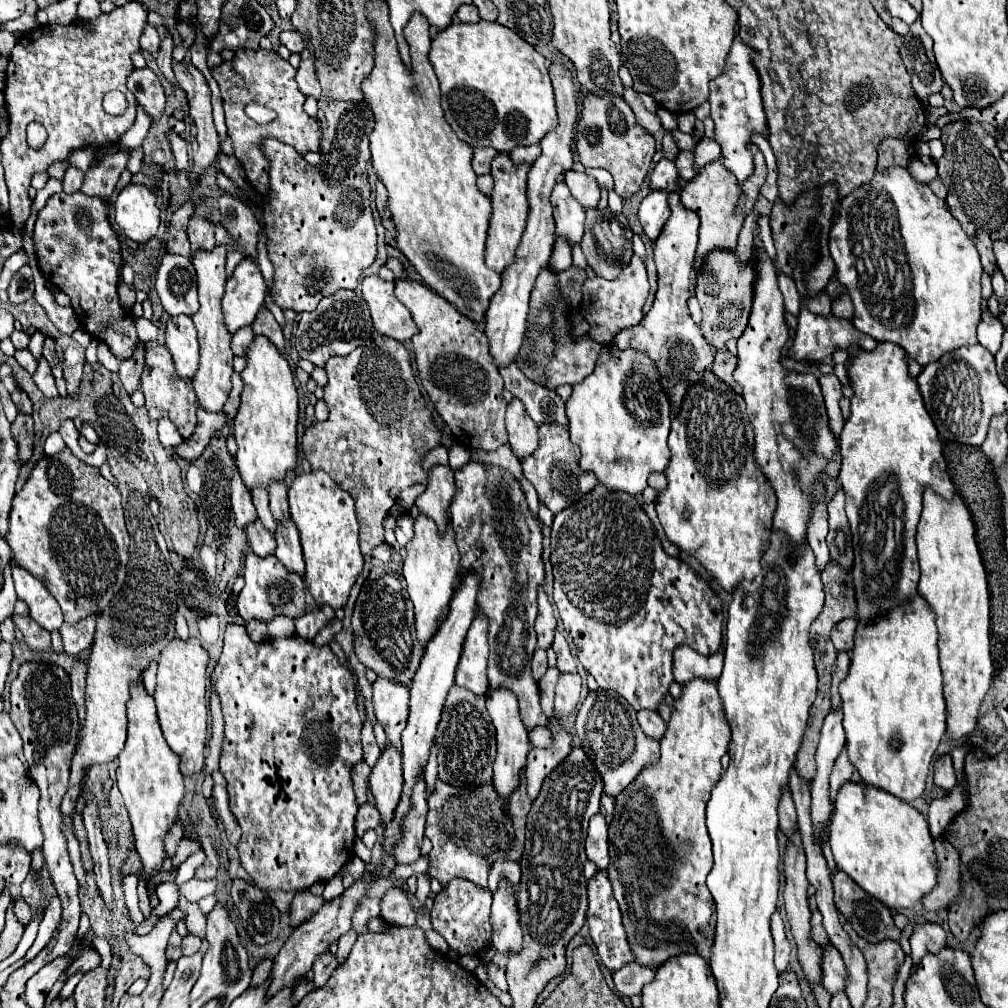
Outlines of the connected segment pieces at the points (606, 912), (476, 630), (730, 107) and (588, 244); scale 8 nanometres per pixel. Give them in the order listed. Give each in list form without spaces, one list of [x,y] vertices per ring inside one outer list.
[[[598,871],[590,881],[588,881],[588,927],[590,927],[590,937],[594,939],[594,945],[598,949],[598,955],[602,959],[602,963],[610,969],[616,971],[622,965],[634,961],[632,951],[628,949],[628,941],[626,941],[626,933],[622,927],[622,917],[620,917],[620,909],[618,903],[612,895],[612,885],[608,881],[608,873],[606,871]]]
[[[478,613],[468,629],[464,651],[456,671],[456,685],[470,689],[476,695],[488,693],[488,617]]]
[[[736,37],[730,49],[724,73],[716,77],[710,85],[714,139],[722,147],[720,161],[730,173],[736,175],[740,183],[744,183],[744,179],[754,173],[754,157],[748,149],[748,145],[752,145],[752,137],[764,135],[768,129],[762,95],[760,95],[762,85],[760,85],[760,75],[754,67],[754,55],[756,51],[750,45],[746,45],[740,37]]]
[[[586,209],[584,239],[580,245],[594,273],[610,281],[620,275],[620,269],[632,257],[632,231],[624,225],[620,227],[616,229],[612,223],[604,223],[602,217],[598,219],[596,209]]]

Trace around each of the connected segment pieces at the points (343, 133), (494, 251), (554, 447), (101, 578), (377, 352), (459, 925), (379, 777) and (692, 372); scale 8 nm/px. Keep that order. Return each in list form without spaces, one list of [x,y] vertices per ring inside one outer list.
[[[334,99],[334,101],[328,103],[326,113],[320,113],[318,119],[320,119],[320,131],[322,131],[322,147],[320,147],[322,161],[318,165],[310,165],[306,161],[299,161],[301,156],[297,154],[296,150],[292,146],[278,141],[278,139],[264,141],[264,153],[270,159],[270,195],[268,195],[268,203],[264,205],[264,227],[266,227],[266,235],[268,235],[266,247],[268,247],[270,261],[274,265],[274,279],[272,279],[270,297],[272,297],[272,301],[280,309],[292,309],[296,313],[314,311],[318,307],[318,303],[320,303],[322,297],[334,295],[338,289],[356,289],[362,271],[366,267],[370,267],[374,263],[374,259],[376,259],[376,239],[378,239],[378,235],[376,235],[376,225],[374,225],[374,217],[372,217],[372,209],[370,209],[372,187],[370,187],[368,175],[366,175],[366,169],[370,165],[370,143],[368,143],[368,135],[372,133],[374,125],[376,125],[376,121],[372,117],[372,109],[368,109],[366,101],[338,101],[338,99]]]
[[[500,153],[492,161],[492,177],[494,177],[494,191],[492,191],[492,221],[488,229],[486,241],[486,265],[496,271],[498,275],[504,273],[508,265],[512,265],[516,257],[516,247],[520,245],[520,237],[524,233],[526,217],[528,217],[528,199],[526,199],[526,173],[530,165],[514,165],[508,153]]]
[[[554,423],[540,425],[538,437],[540,437],[538,449],[522,461],[522,469],[524,469],[524,477],[538,491],[538,499],[556,515],[562,509],[566,509],[568,505],[574,505],[586,493],[590,493],[596,487],[598,481],[592,473],[584,473],[580,469],[578,451],[572,445],[566,427],[560,427],[560,425],[554,425]]]
[[[68,447],[56,455],[42,457],[36,463],[22,491],[18,491],[12,501],[8,523],[10,527],[6,539],[12,547],[14,563],[30,571],[46,585],[46,589],[60,603],[66,623],[76,625],[86,615],[98,615],[122,589],[122,583],[126,579],[130,537],[124,523],[120,491],[100,475],[98,467],[82,463],[70,453]]]
[[[374,333],[366,345],[358,347],[350,355],[328,359],[324,369],[328,373],[324,401],[330,415],[326,421],[314,421],[314,425],[306,429],[302,449],[312,465],[312,471],[324,469],[344,491],[354,497],[356,517],[360,521],[360,549],[364,557],[370,557],[372,549],[384,543],[382,523],[400,491],[414,483],[428,483],[428,471],[422,467],[422,459],[430,449],[440,445],[442,431],[436,427],[432,411],[420,393],[410,353],[396,339]]]
[[[454,879],[450,881],[448,887],[444,887],[432,907],[432,929],[438,931],[454,949],[458,955],[482,955],[490,949],[490,937],[492,937],[492,927],[490,927],[490,905],[492,905],[492,891],[488,887],[480,889],[472,885],[472,881],[464,879]]]
[[[386,745],[370,775],[370,791],[376,797],[376,809],[386,823],[400,801],[402,793],[402,761],[394,745]]]
[[[672,191],[668,203],[672,215],[654,243],[654,261],[658,269],[656,299],[646,317],[638,325],[616,333],[612,343],[620,351],[636,349],[656,363],[656,369],[660,369],[660,383],[668,393],[672,413],[676,415],[680,413],[680,403],[684,401],[684,393],[688,393],[688,385],[694,385],[700,381],[700,377],[704,377],[706,367],[712,365],[716,351],[704,341],[700,327],[690,317],[686,303],[690,297],[690,275],[694,265],[694,251],[698,245],[698,219],[696,213],[690,213],[680,203],[680,191]]]

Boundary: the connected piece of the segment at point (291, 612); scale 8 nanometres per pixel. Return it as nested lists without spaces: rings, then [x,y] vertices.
[[[248,553],[246,567],[244,567],[244,579],[246,585],[240,591],[236,599],[236,609],[246,621],[272,621],[276,615],[284,615],[290,619],[302,617],[306,613],[306,601],[304,601],[304,579],[296,573],[288,573],[284,565],[274,557],[268,555],[260,559],[254,553]]]

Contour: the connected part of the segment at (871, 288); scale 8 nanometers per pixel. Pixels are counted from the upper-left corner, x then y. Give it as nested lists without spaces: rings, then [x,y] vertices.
[[[892,167],[888,169],[888,173],[880,175],[876,173],[876,177],[858,187],[854,193],[850,193],[848,197],[842,199],[842,207],[840,207],[840,215],[838,219],[834,221],[832,225],[832,231],[830,231],[830,253],[832,253],[832,259],[836,263],[836,275],[838,275],[838,281],[848,289],[850,297],[852,297],[852,303],[854,303],[854,327],[862,333],[868,333],[870,337],[878,339],[878,341],[890,341],[890,343],[896,343],[900,345],[908,357],[912,357],[914,361],[918,361],[922,367],[940,359],[944,353],[952,351],[952,349],[958,349],[958,347],[964,347],[964,345],[974,345],[978,341],[976,337],[976,327],[980,323],[980,277],[982,277],[982,263],[980,263],[980,255],[976,251],[976,247],[972,245],[972,239],[968,239],[968,235],[962,231],[960,223],[948,213],[944,201],[940,201],[928,185],[922,185],[922,183],[916,183],[910,175],[908,175],[908,169],[904,167]]]

